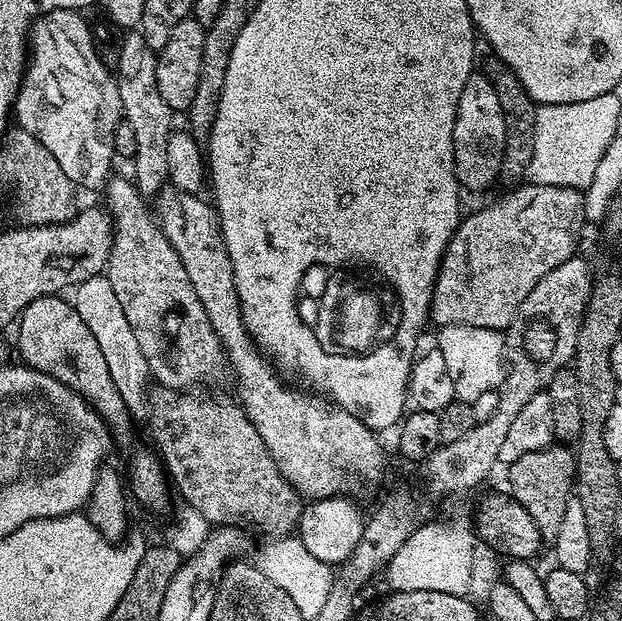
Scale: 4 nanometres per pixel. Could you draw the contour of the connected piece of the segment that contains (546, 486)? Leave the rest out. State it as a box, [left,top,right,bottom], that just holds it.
[506,443,574,535]

